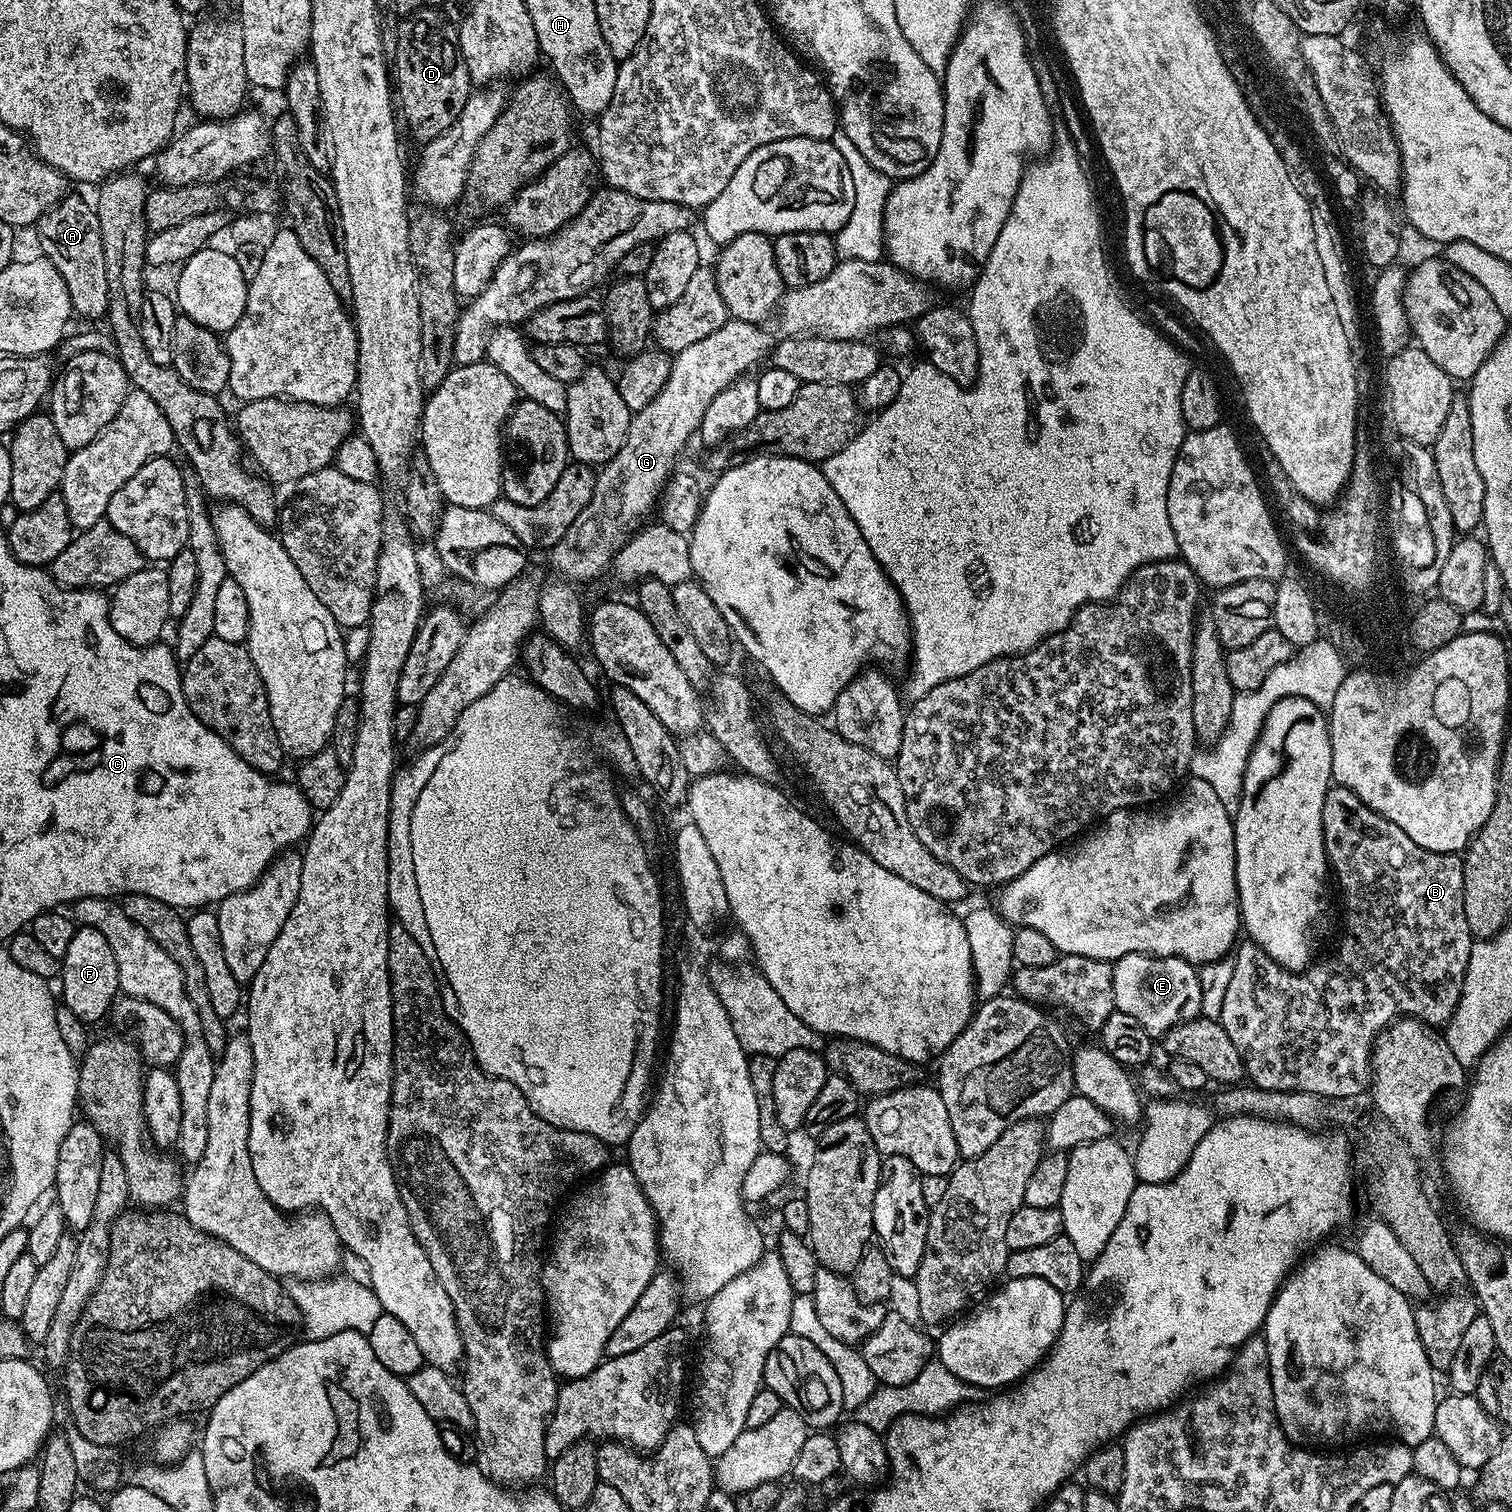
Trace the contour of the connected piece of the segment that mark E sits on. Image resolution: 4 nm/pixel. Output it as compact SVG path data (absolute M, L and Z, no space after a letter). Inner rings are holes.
M1127 952L1121 960L1112 964L1112 981L1114 982L1114 1002L1115 1011L1130 1014L1130 1018L1138 1018L1142 1022L1145 1030L1154 1030L1154 1038L1158 1038L1158 1030L1167 1032L1170 1028L1170 1022L1178 1024L1178 1008L1190 998L1194 1004L1196 994L1202 991L1200 976L1195 967L1181 956L1149 956L1143 952Z

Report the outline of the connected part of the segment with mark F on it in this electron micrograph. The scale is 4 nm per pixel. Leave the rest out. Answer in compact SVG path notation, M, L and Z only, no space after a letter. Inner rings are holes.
M90 926L77 927L74 938L70 938L70 947L67 948L62 961L62 981L63 980L63 1007L72 1011L80 1021L91 1022L90 1020L98 1020L104 1014L105 1016L107 1015L114 997L120 992L118 962L114 962L114 950L110 950L110 942L106 942L106 938L102 938L102 934L98 934L98 930L94 930Z

